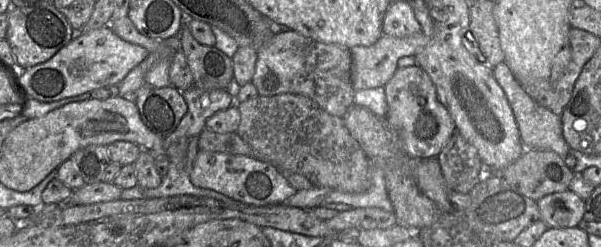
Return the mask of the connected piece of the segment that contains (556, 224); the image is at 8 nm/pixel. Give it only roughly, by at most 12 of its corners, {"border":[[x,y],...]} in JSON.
{"border":[[570,189],[537,202],[549,228],[577,227],[584,200]]}

